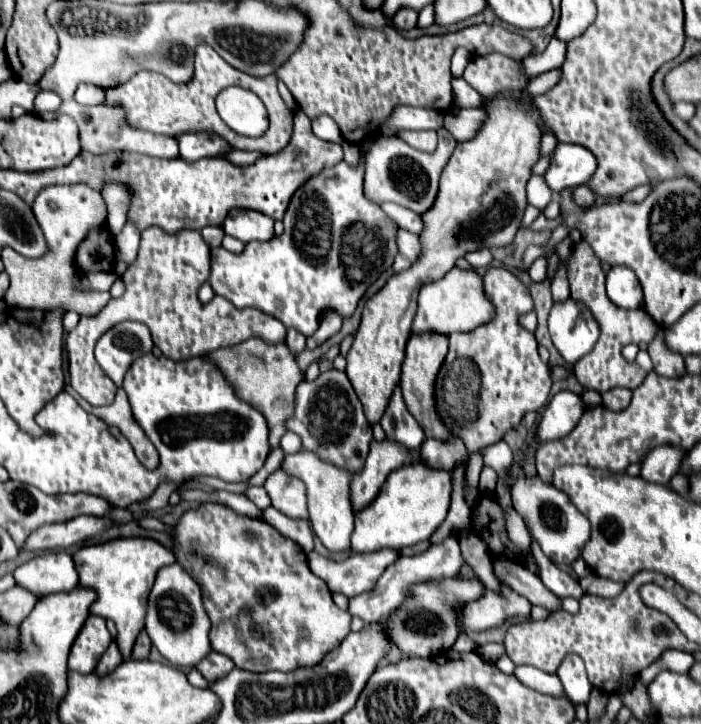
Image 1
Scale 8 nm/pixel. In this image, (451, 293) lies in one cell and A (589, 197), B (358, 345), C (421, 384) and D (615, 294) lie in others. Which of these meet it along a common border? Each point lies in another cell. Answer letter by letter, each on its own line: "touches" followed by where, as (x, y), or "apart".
A: apart
B: touches (419, 292)
C: touches (430, 331)
D: apart

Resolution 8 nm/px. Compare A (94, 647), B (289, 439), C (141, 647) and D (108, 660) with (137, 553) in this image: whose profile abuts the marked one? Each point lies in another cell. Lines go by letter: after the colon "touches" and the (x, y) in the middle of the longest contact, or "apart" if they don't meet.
A: touches (98, 615)
B: apart
C: touches (134, 643)
D: touches (118, 649)

